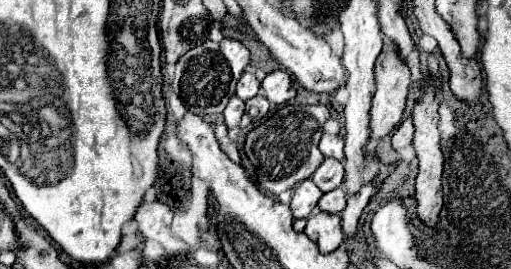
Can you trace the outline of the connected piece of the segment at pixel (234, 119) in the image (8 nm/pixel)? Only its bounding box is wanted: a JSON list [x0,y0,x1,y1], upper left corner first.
[224,97,244,129]

